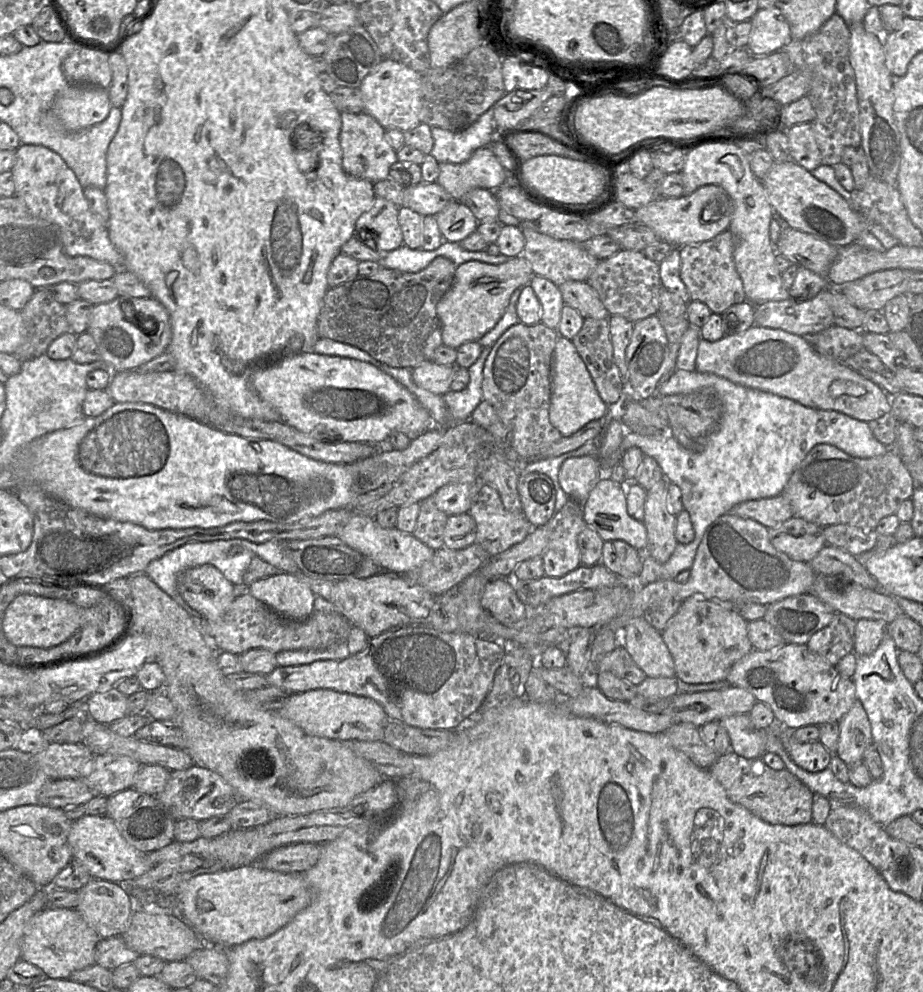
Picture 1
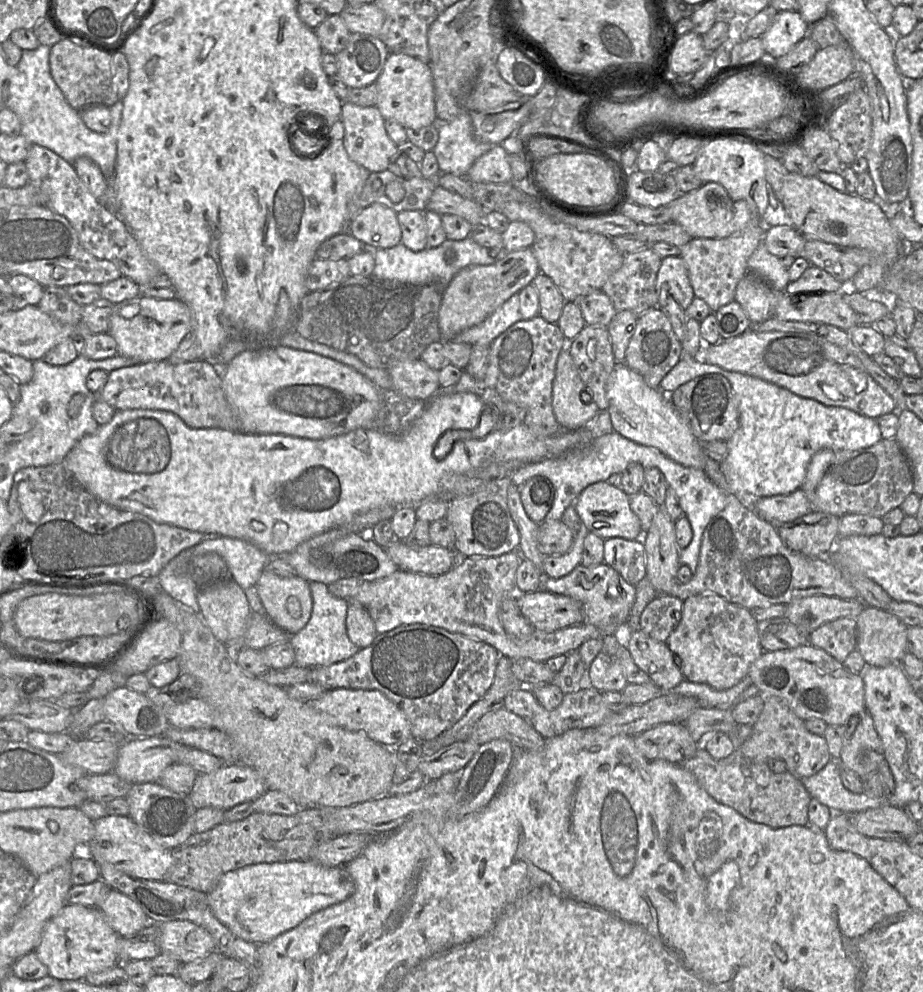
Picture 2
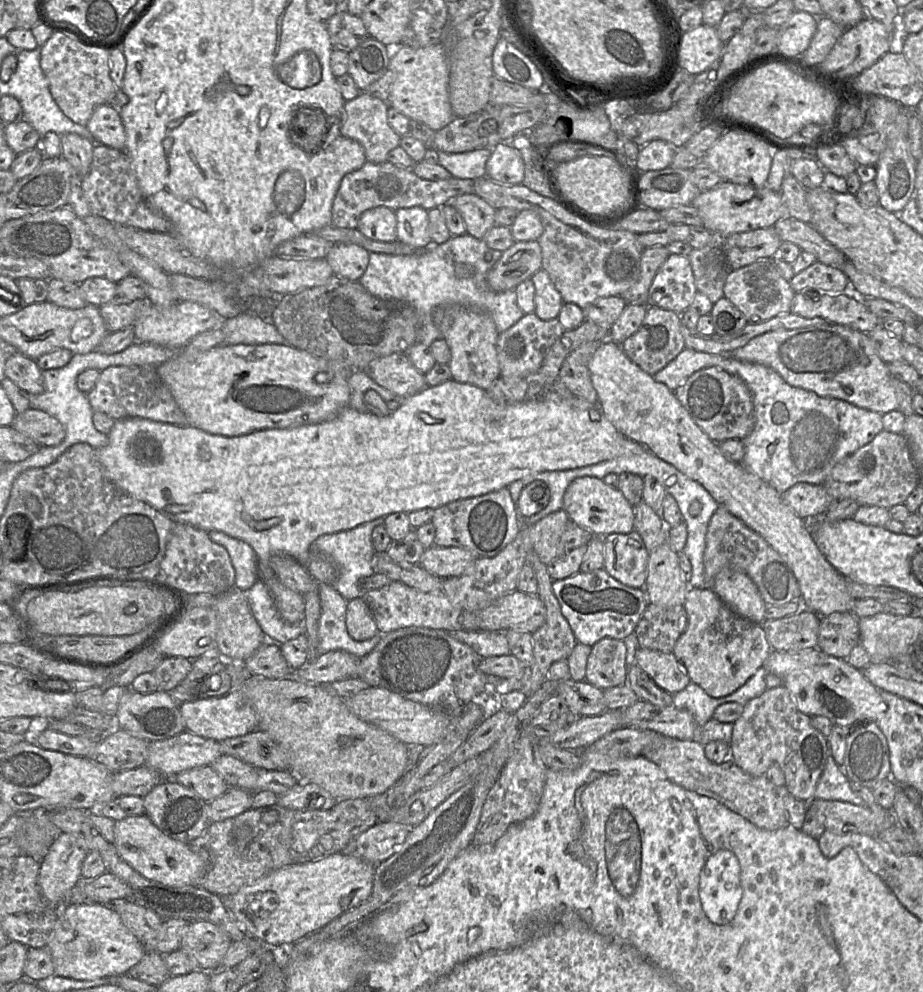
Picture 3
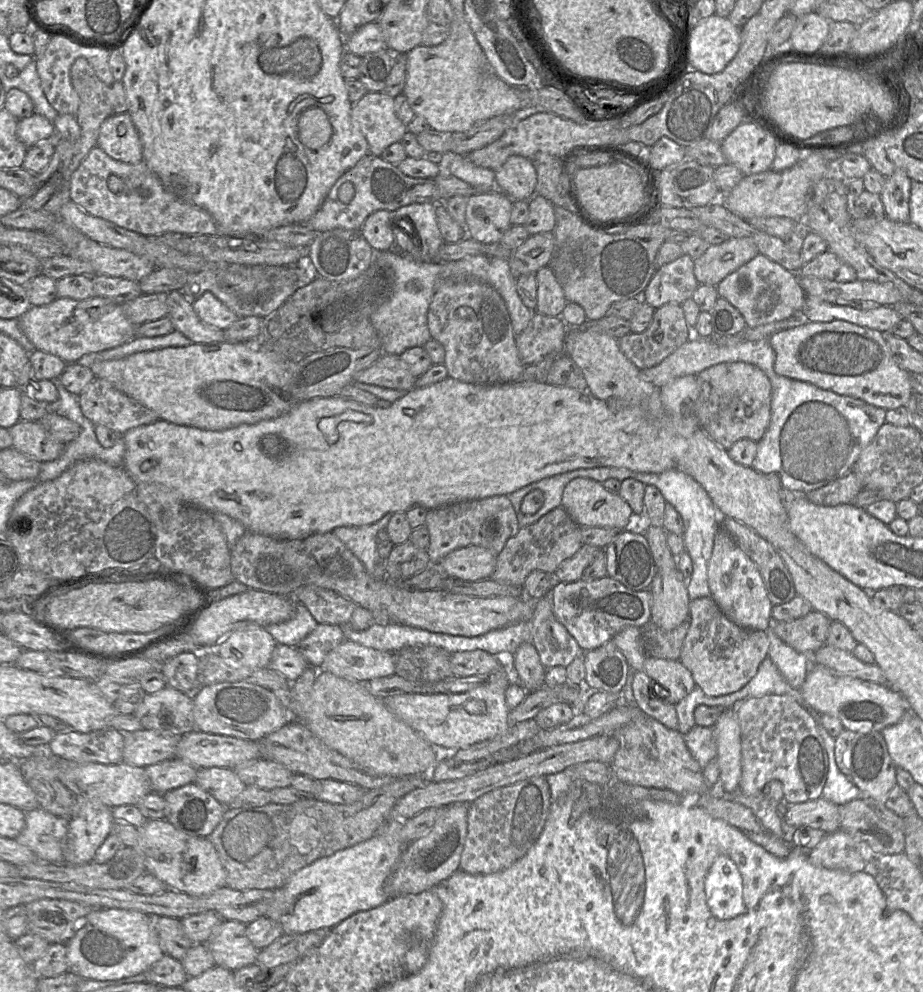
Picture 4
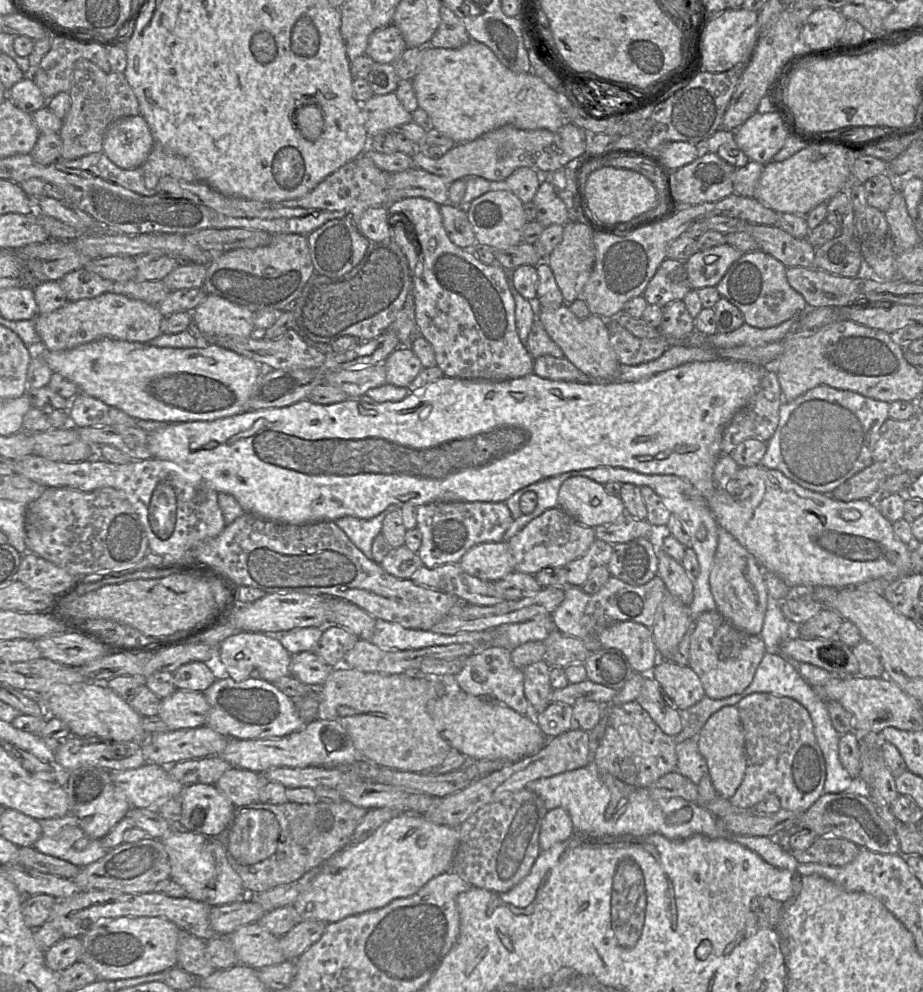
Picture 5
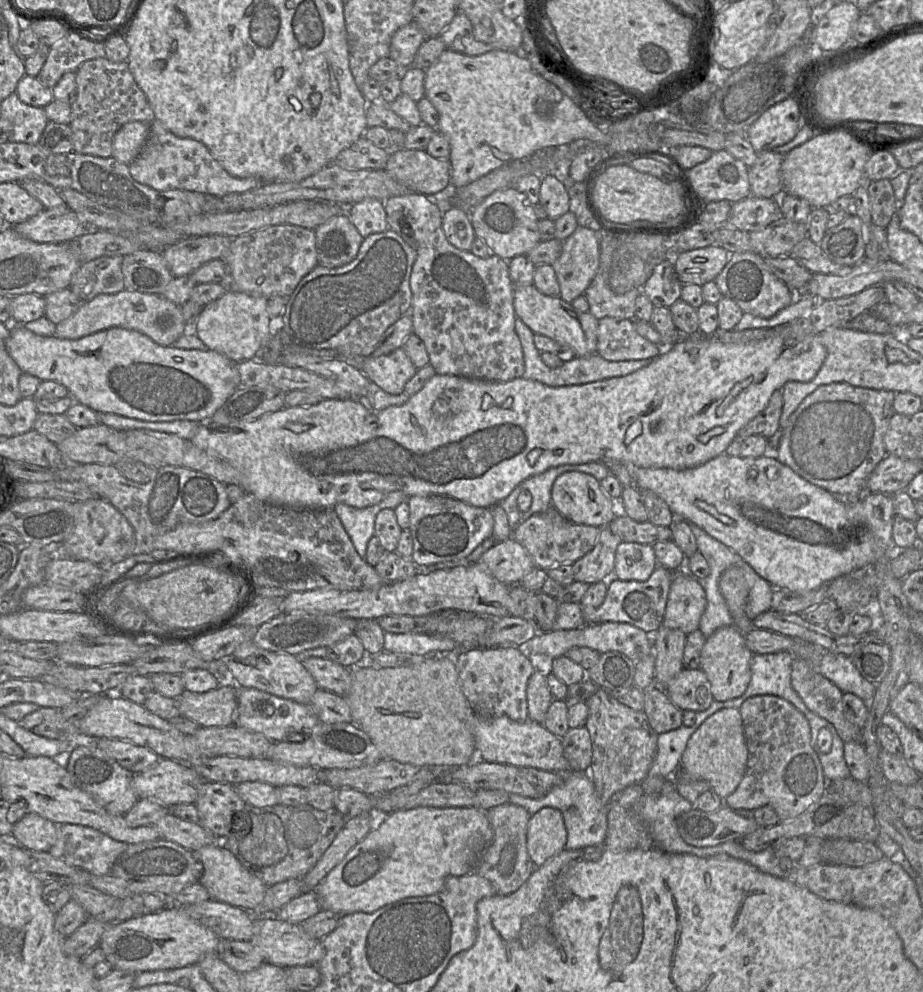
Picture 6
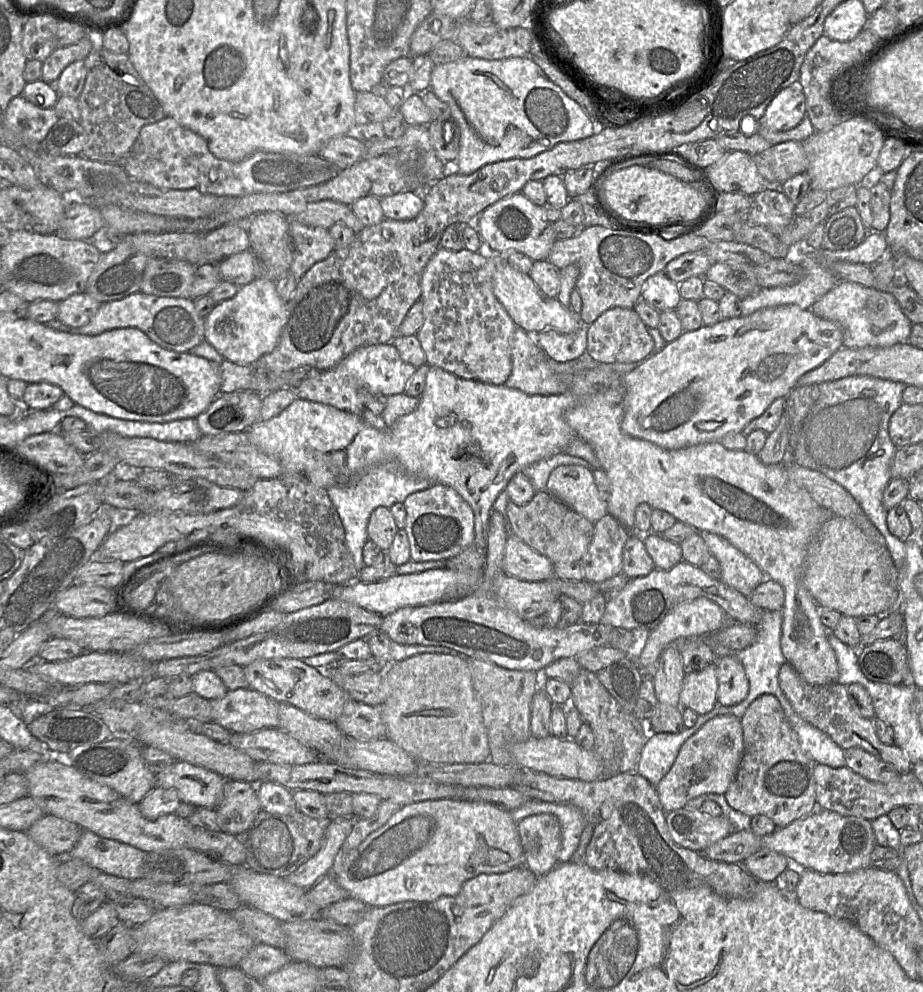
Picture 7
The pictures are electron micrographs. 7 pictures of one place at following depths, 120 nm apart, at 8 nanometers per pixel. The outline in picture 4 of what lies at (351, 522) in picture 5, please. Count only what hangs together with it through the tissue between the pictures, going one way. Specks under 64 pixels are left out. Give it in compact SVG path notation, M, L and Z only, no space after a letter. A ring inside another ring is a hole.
M389 512L382 516L378 521L361 526L340 526L334 528L331 532L337 536L345 546L363 563L367 572L375 578L385 578L385 560L381 558L377 551L376 538L380 530L386 528L389 519L394 513Z

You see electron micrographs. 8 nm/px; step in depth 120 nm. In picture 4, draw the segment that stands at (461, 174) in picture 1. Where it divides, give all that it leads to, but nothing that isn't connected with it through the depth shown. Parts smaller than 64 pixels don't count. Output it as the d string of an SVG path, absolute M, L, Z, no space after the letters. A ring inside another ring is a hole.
M510 156L495 171L496 188L513 201L529 201L536 194L537 173L532 161L523 156Z

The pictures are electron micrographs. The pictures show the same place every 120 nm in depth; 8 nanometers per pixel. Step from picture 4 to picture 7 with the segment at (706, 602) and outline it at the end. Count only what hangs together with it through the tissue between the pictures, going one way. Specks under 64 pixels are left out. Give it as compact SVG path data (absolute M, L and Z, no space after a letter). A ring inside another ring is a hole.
M734 653L718 657L717 702L724 706L736 705L743 701L749 692L749 680L745 669Z

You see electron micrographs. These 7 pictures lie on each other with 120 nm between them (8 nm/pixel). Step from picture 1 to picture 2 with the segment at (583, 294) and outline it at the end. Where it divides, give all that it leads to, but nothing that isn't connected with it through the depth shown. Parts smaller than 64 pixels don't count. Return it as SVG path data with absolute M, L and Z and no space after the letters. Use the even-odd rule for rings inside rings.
M602 290L581 295L573 302L580 307L586 325L607 328L617 313L611 299Z

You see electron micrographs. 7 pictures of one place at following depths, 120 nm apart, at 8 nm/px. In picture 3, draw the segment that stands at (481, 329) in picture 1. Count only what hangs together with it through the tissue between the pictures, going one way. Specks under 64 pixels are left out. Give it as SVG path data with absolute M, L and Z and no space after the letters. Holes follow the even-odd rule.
M538 241L515 242L503 252L487 275L490 289L496 292L514 290L542 267L542 251Z

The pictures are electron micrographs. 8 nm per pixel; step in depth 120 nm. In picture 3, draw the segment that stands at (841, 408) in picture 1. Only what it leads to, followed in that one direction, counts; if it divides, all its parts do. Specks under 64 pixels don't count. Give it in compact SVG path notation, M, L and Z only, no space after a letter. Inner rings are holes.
M824 323L790 330L770 331L754 337L729 355L737 360L767 366L779 373L789 385L813 391L821 397L841 399L883 415L898 409L898 398L891 384L892 375L887 363L880 358L867 333L845 325Z

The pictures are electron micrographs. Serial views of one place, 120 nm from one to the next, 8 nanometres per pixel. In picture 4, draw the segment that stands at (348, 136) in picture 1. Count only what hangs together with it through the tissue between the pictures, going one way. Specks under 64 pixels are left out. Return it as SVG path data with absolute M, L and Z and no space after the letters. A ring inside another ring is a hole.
M368 92L358 102L353 103L351 116L368 142L369 153L375 156L381 156L391 144L400 142L408 131L408 126L396 115L394 98L383 92Z

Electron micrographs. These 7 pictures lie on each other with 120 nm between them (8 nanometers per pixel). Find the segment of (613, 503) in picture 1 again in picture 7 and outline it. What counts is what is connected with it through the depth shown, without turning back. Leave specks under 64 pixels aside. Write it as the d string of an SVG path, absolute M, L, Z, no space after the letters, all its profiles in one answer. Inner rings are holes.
M560 465L549 475L546 490L592 523L608 513L595 483L593 469L580 465Z

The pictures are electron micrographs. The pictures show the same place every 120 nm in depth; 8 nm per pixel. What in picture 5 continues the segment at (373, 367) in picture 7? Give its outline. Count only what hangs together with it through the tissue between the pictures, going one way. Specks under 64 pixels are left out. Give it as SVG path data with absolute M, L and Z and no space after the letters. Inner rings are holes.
M399 346L383 362L386 383L408 387L424 368L410 346Z

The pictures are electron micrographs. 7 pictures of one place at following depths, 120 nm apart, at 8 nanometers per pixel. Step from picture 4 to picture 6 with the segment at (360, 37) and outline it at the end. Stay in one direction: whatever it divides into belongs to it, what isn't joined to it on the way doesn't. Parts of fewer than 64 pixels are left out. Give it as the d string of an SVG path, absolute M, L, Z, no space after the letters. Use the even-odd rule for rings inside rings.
M412 21L394 33L388 57L402 67L408 68L413 62L419 47L426 39L423 31Z

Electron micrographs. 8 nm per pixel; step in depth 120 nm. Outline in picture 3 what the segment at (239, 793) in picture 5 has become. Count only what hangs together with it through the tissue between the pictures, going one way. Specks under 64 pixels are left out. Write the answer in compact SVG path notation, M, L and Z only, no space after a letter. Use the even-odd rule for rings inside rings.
M211 766L188 769L177 774L173 780L195 791L203 800L211 802L222 796L230 787Z

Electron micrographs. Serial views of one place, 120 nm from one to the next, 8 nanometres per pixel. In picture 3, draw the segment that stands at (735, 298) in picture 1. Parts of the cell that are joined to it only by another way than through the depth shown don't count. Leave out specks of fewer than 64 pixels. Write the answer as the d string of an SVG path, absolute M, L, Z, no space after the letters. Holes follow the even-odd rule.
M716 235L716 239L703 248L693 249L689 254L697 291L705 294L714 304L724 297L724 285L730 271L723 249L723 239L727 236Z

